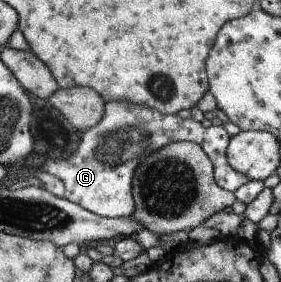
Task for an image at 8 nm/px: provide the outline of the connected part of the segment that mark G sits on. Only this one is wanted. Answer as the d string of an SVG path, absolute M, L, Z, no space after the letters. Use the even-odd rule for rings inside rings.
M109 101L104 102L103 120L81 131L80 142L73 155L68 160L45 162L39 171L59 178L64 184L66 199L87 212L105 218L129 217L134 211L130 179L135 167L141 164L145 156L170 142L189 141L198 144L209 157L215 182L222 189L233 192L243 186L249 181L248 178L233 170L226 159L229 139L223 125L204 128L200 122L181 119L176 114L161 114L148 106Z

